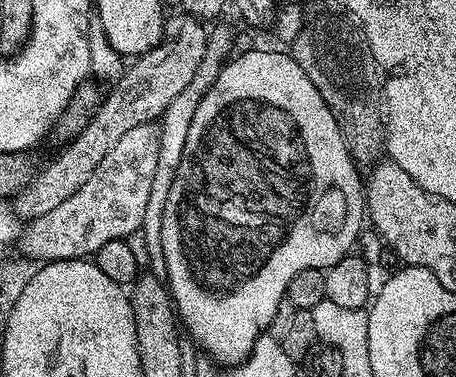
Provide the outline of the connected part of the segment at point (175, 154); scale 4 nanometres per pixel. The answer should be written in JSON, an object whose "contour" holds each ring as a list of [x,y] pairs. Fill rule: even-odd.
{"contour":[[[217,23],[209,29],[206,42],[204,58],[197,67],[196,73],[193,74],[191,82],[188,82],[184,89],[180,90],[176,97],[168,104],[160,117],[156,175],[152,178],[152,191],[148,194],[147,208],[144,210],[144,222],[140,229],[140,237],[144,242],[144,248],[150,262],[149,271],[155,276],[165,277],[166,267],[164,266],[163,242],[161,241],[160,231],[163,226],[163,216],[165,203],[168,202],[168,193],[172,188],[172,181],[176,176],[176,170],[180,166],[180,158],[183,157],[184,143],[187,141],[188,129],[191,125],[192,118],[195,117],[196,108],[203,100],[204,94],[212,86],[212,82],[219,77],[220,70],[231,55],[231,48],[234,42],[234,34],[231,28]]]}

